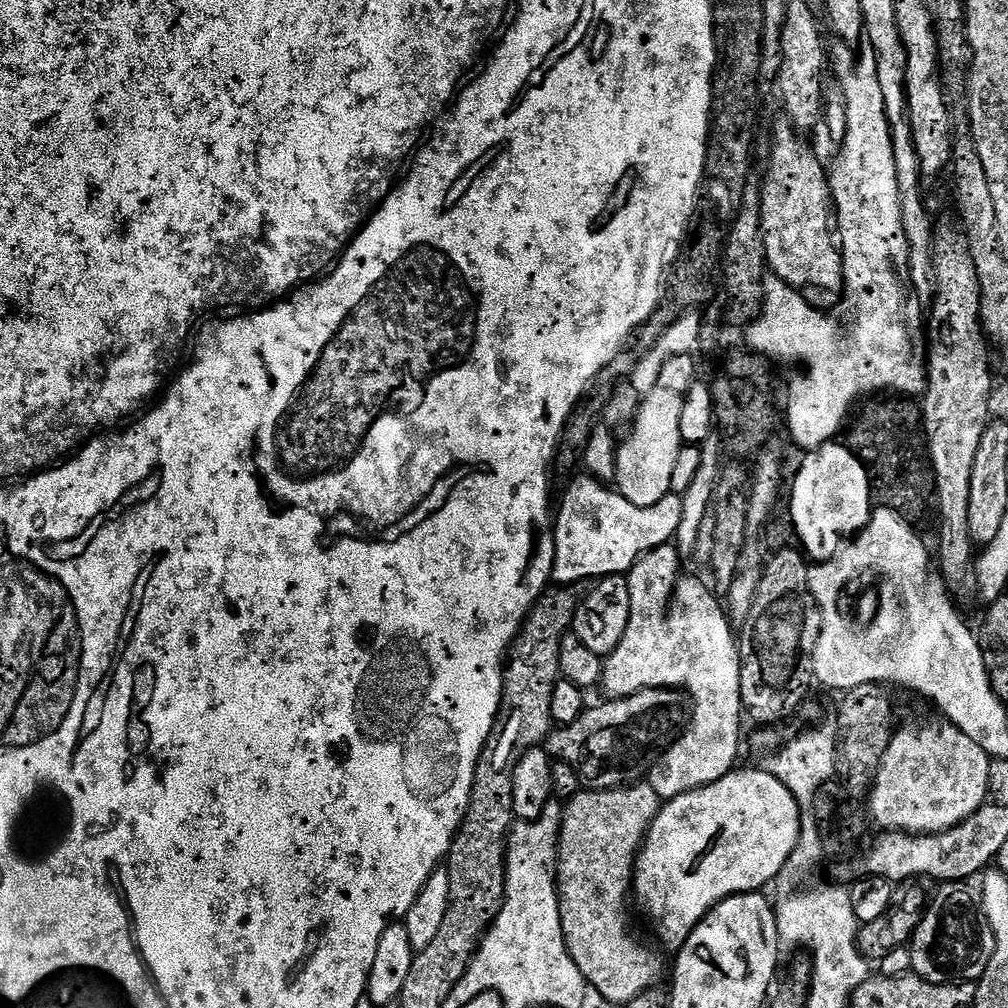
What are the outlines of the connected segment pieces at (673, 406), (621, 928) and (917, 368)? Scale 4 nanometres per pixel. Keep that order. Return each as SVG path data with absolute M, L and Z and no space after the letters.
M658 386L640 401L640 409L630 422L630 431L616 449L615 487L634 506L654 506L672 492L670 478L674 478L674 465L682 447L680 419L683 395Z
M646 782L629 784L622 788L593 788L591 790L581 790L563 805L560 818L560 855L556 862L556 889L560 892L560 917L562 918L562 934L568 947L570 958L574 958L574 966L582 970L584 979L588 981L591 991L596 992L604 1000L609 1000L612 1004L626 1006L638 994L642 994L647 988L657 987L661 983L660 975L664 972L664 964L660 961L660 956L652 948L647 948L640 940L635 940L628 933L628 900L630 904L630 893L634 888L634 869L636 858L644 843L644 836L648 833L648 828L652 824L652 819L660 813L662 801L658 794Z
M865 54L849 72L842 73L840 88L844 91L846 130L844 139L838 144L840 157L830 168L830 187L838 213L838 240L844 261L844 301L836 312L836 320L832 316L823 316L804 297L807 295L801 289L791 288L779 277L769 275L764 282L764 303L760 305L760 314L746 328L747 347L751 351L767 356L777 365L800 363L804 367L804 373L794 377L788 388L788 432L803 450L821 448L835 441L849 419L848 411L857 407L856 400L887 393L884 392L887 388L892 391L889 393L916 398L926 388L926 368L923 363L916 364L916 344L912 341L912 315L916 312L917 301L912 287L908 243L902 230L892 132L888 129L882 90L878 86L875 56Z

